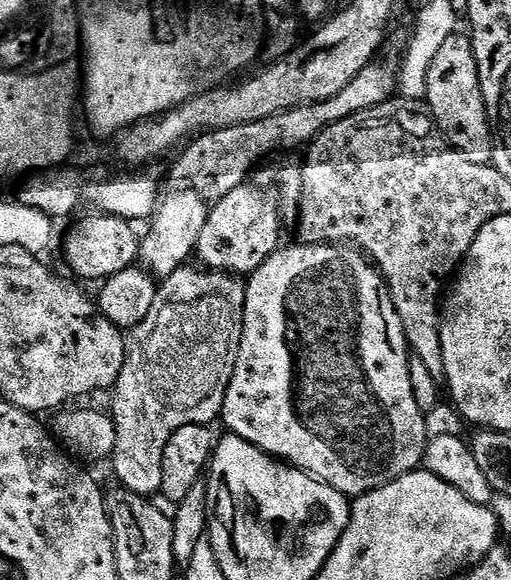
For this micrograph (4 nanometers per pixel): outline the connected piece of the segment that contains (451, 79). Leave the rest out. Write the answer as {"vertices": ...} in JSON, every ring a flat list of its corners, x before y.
{"vertices":[[456,33,445,37,445,45,441,45,437,57,433,57,431,62,425,102,435,124,451,146,478,163,492,162,493,128,491,120,487,118,487,103,481,93,470,34]]}

